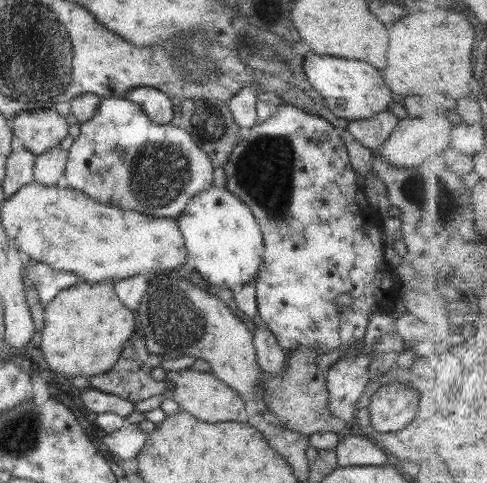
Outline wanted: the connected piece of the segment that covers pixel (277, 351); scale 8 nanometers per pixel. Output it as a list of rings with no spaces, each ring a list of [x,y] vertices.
[[[256,326],[253,335],[257,363],[266,374],[282,376],[286,366],[288,352],[278,344],[278,339],[270,330]]]

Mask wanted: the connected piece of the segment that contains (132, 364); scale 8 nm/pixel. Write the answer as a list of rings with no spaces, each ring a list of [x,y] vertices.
[[[136,340],[135,342],[136,344],[130,344],[125,348],[118,363],[112,366],[108,372],[104,372],[100,376],[88,376],[90,386],[106,392],[106,394],[113,394],[124,398],[124,400],[129,400],[132,404],[156,395],[162,395],[166,391],[167,384],[164,381],[154,379],[151,372],[153,368],[160,367],[165,359],[163,356],[158,356],[158,351],[156,354],[149,354],[143,341]]]

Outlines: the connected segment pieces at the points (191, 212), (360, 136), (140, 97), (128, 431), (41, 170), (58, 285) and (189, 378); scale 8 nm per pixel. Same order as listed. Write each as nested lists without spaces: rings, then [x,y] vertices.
[[[210,186],[208,190],[194,194],[176,220],[185,249],[194,258],[194,268],[206,282],[226,289],[256,282],[262,264],[263,235],[250,207],[240,198],[226,188]]]
[[[386,110],[366,120],[350,120],[347,130],[360,144],[374,152],[388,140],[398,123],[399,118]]]
[[[152,86],[132,88],[126,93],[125,99],[139,104],[152,122],[166,124],[174,118],[171,97]]]
[[[126,422],[117,431],[106,434],[102,442],[108,446],[108,450],[123,461],[137,458],[138,452],[142,450],[148,434],[138,427],[134,422]]]
[[[62,146],[50,148],[44,154],[37,155],[34,165],[34,182],[42,186],[56,186],[64,174],[68,152]]]
[[[28,261],[22,270],[25,290],[34,288],[42,308],[52,302],[62,290],[79,284],[82,280],[73,273],[53,269],[42,262]]]
[[[182,369],[166,370],[166,378],[173,387],[173,399],[180,405],[182,411],[190,413],[202,422],[214,424],[217,422],[249,422],[244,401],[236,391],[214,374]]]

